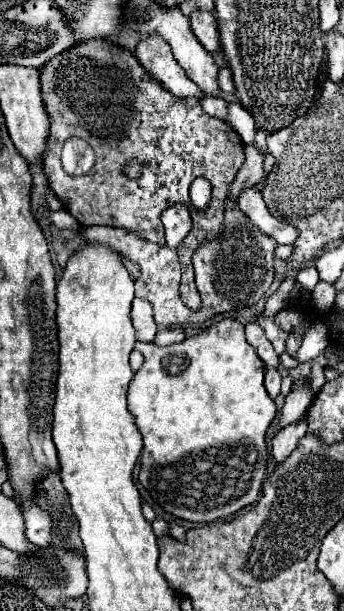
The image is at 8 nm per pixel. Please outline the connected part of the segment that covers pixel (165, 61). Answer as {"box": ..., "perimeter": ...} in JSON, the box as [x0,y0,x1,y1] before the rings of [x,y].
{"box":[136,35,204,99],"perimeter":[[[152,35],[138,43],[136,47],[136,59],[142,63],[142,67],[160,81],[172,95],[176,97],[198,97],[202,99],[204,93],[192,83],[184,69],[174,61],[170,45],[160,37]]]}

